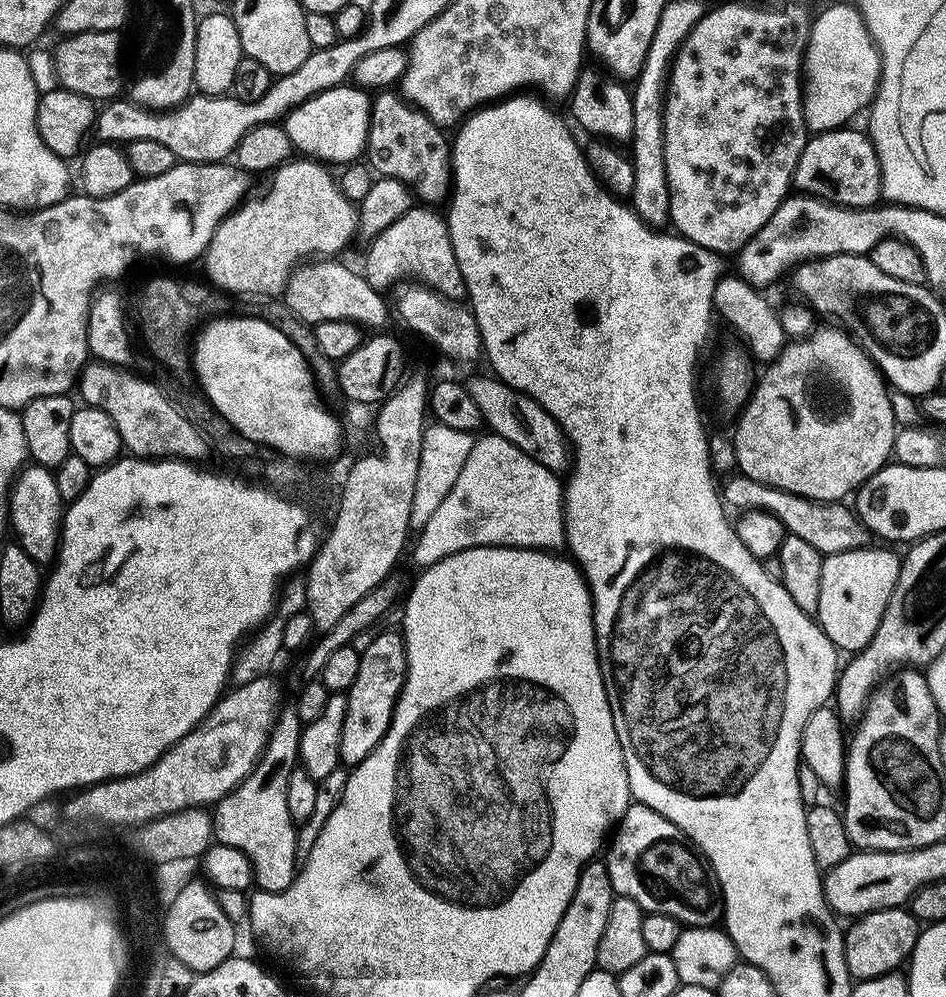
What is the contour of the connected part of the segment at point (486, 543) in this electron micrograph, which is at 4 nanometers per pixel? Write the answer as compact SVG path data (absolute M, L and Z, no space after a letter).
M481 435L475 441L473 453L454 490L419 533L416 560L421 569L427 570L440 560L471 548L534 548L538 552L556 554L561 551L560 547L563 549L567 545L568 528L564 525L566 488L561 477L534 462L534 458L522 454L518 446L506 442L501 436L487 435Z

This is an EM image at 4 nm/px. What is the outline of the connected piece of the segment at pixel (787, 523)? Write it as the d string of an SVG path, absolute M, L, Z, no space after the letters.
M732 474L722 484L722 499L729 509L737 508L737 513L769 512L778 522L782 522L788 536L802 538L802 542L810 542L814 550L818 550L824 557L837 556L853 552L859 548L867 548L870 544L870 533L859 516L851 507L840 502L831 504L817 504L815 500L807 500L781 488L769 488L766 484L754 482L743 474Z

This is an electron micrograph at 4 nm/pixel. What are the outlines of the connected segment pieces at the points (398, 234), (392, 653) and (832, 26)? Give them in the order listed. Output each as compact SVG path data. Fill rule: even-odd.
M409 207L403 214L397 215L394 226L371 241L369 248L372 249L368 252L362 274L372 289L381 294L387 293L387 288L395 289L401 282L416 281L425 288L440 292L448 300L463 301L467 297L468 287L458 266L456 242L448 229L448 221L431 207L419 207Z
M399 631L384 632L381 636L373 635L368 649L360 652L362 666L358 678L348 693L346 706L346 726L342 726L342 746L340 762L345 769L354 770L366 758L378 750L386 734L392 729L392 720L396 716L396 707L408 677L408 651L403 635Z
M836 4L815 17L812 37L808 40L808 54L804 62L806 83L804 85L804 117L809 133L839 132L847 120L852 120L860 111L871 109L880 89L880 79L884 64L880 60L880 51L864 21L859 8L848 4Z

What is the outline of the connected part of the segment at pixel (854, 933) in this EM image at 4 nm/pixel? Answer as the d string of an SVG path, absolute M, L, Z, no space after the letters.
M887 908L859 917L852 929L847 929L844 937L846 966L853 981L873 980L900 972L911 961L912 951L918 946L922 925L911 911L904 908Z

